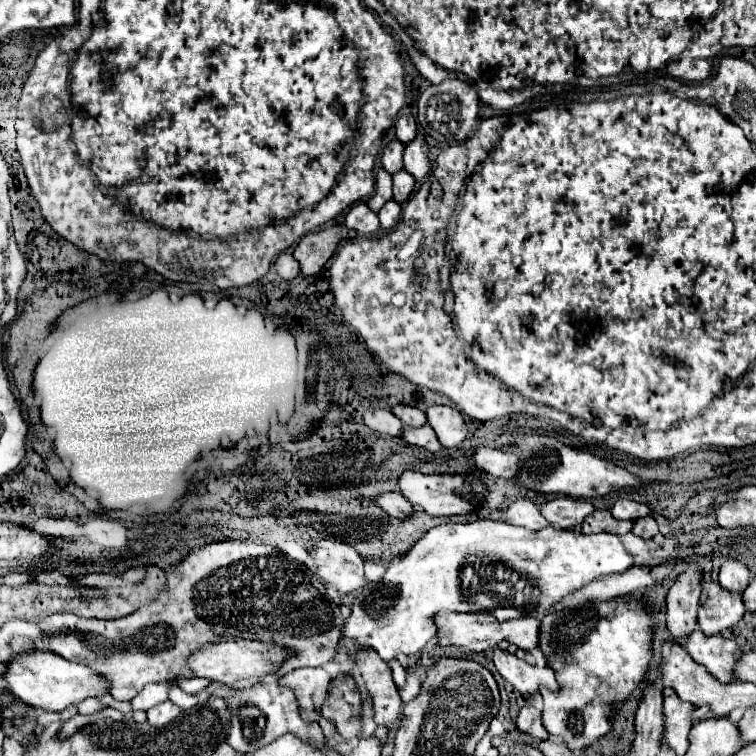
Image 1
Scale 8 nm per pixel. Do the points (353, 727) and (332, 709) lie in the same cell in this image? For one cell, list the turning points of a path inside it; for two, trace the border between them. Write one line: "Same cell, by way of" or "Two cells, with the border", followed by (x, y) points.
Same cell, by way of (340, 720)

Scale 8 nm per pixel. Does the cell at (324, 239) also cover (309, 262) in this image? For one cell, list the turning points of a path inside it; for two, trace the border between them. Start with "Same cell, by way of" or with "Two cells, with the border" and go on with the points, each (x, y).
Same cell, by way of (321, 251)

